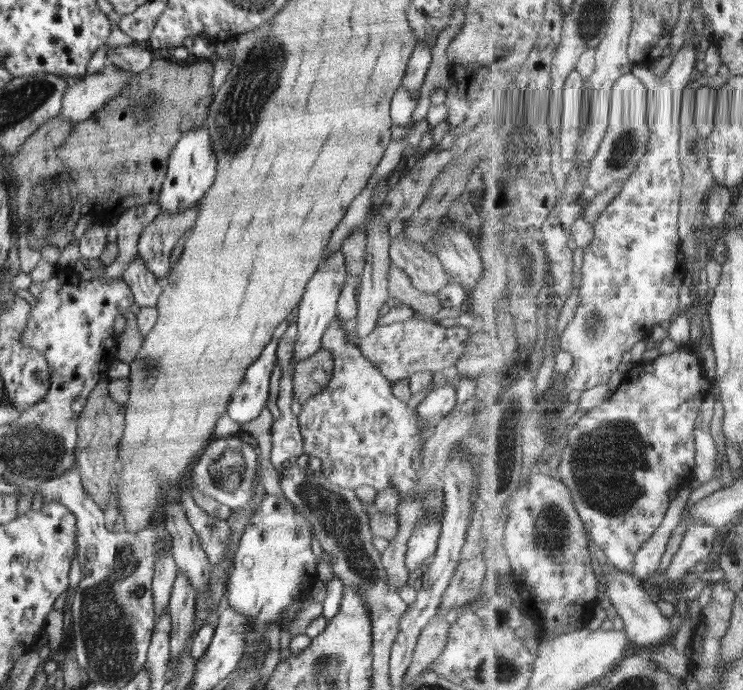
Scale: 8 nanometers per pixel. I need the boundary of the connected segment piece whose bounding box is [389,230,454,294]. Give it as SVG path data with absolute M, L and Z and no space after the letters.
M403 234L390 240L389 258L412 280L412 284L422 292L438 294L444 286L448 286L454 277L442 267L436 256L427 252L425 246L408 241Z

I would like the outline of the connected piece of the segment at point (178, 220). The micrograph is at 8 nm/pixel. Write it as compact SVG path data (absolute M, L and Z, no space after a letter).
M198 204L182 211L162 211L150 222L142 234L137 247L138 258L144 259L146 267L164 283L170 270L172 250L184 234L194 226L198 218Z

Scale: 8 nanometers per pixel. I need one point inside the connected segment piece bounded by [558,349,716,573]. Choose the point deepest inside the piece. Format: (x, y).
(629, 454)

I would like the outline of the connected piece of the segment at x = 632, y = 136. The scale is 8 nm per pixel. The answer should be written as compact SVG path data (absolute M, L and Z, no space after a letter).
M625 74L614 87L612 94L611 126L603 139L601 150L591 162L589 185L599 192L608 190L618 181L628 181L640 169L641 162L648 153L653 136L650 125L650 88L637 74Z

